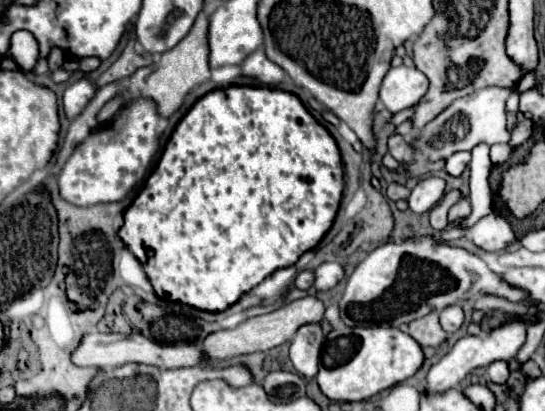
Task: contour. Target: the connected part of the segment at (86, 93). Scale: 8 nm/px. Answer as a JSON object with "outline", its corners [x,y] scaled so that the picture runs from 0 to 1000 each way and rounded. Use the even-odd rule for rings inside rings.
{"outline":[[[149,192],[149,197],[130,202],[130,207],[119,217],[119,231],[116,231],[119,285],[123,285],[127,294],[134,294],[134,290],[160,260],[160,251],[171,241],[171,231],[174,231],[174,212],[171,212],[167,197]]]}

